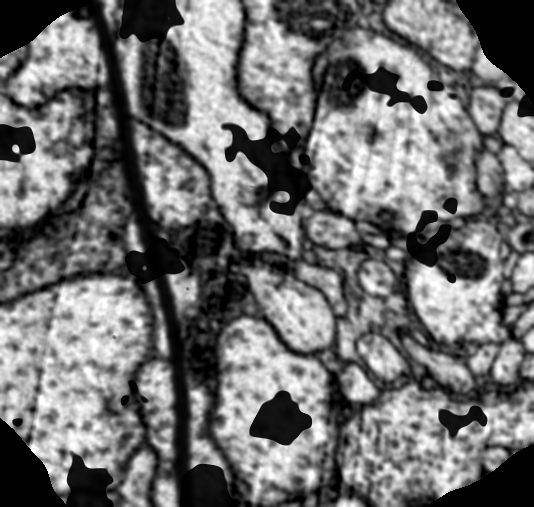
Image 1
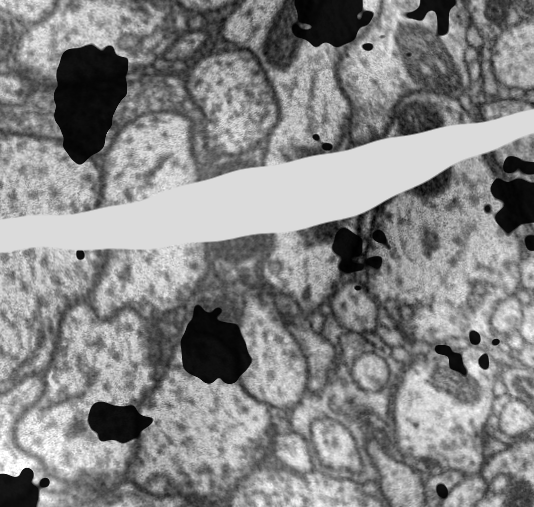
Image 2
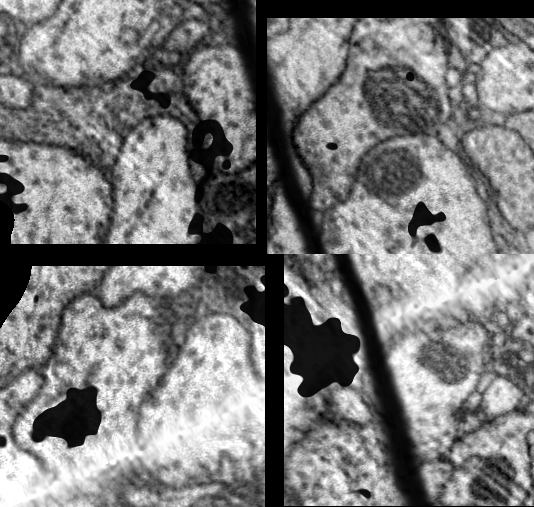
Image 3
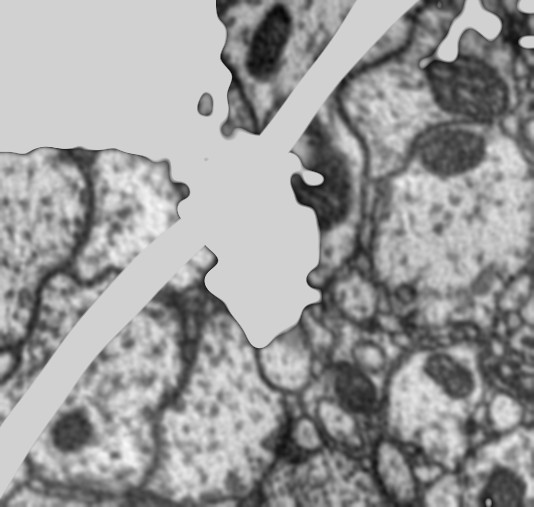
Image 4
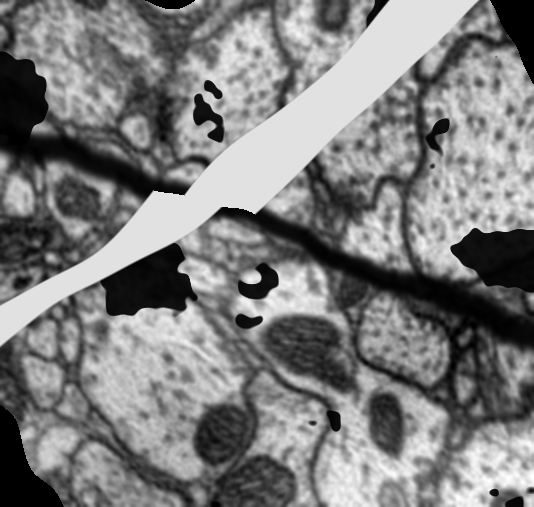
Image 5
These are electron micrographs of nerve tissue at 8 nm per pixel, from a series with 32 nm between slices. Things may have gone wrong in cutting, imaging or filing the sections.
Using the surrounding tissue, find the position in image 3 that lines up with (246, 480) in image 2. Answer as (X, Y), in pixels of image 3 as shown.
(299, 441)

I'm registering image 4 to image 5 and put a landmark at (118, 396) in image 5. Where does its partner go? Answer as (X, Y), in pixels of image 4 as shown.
(508, 227)

